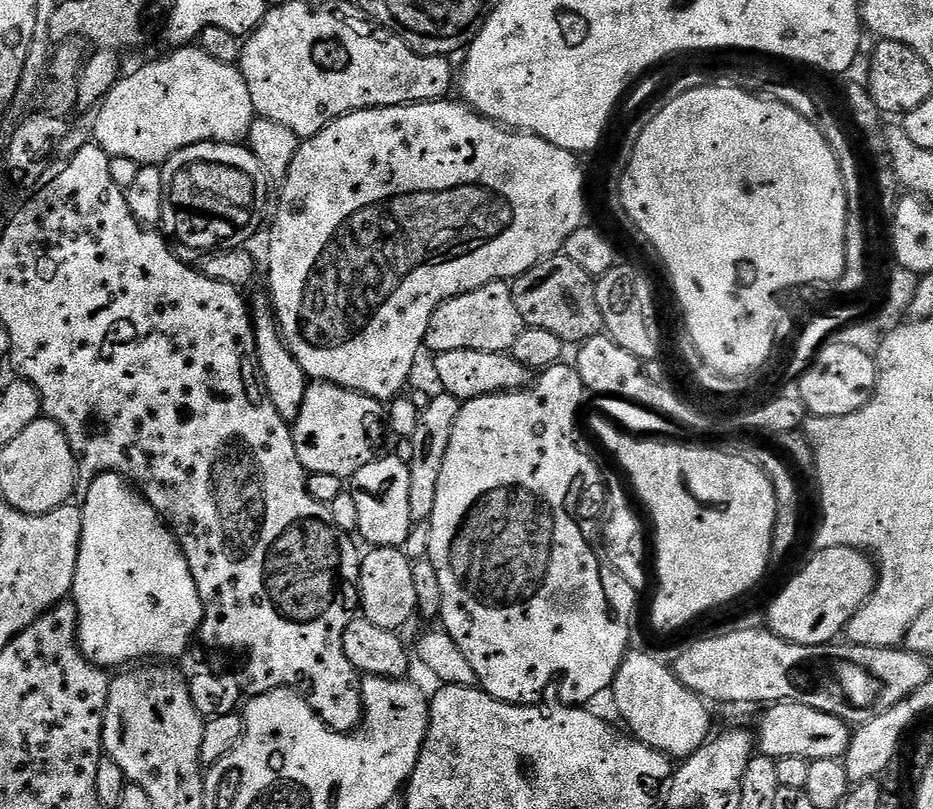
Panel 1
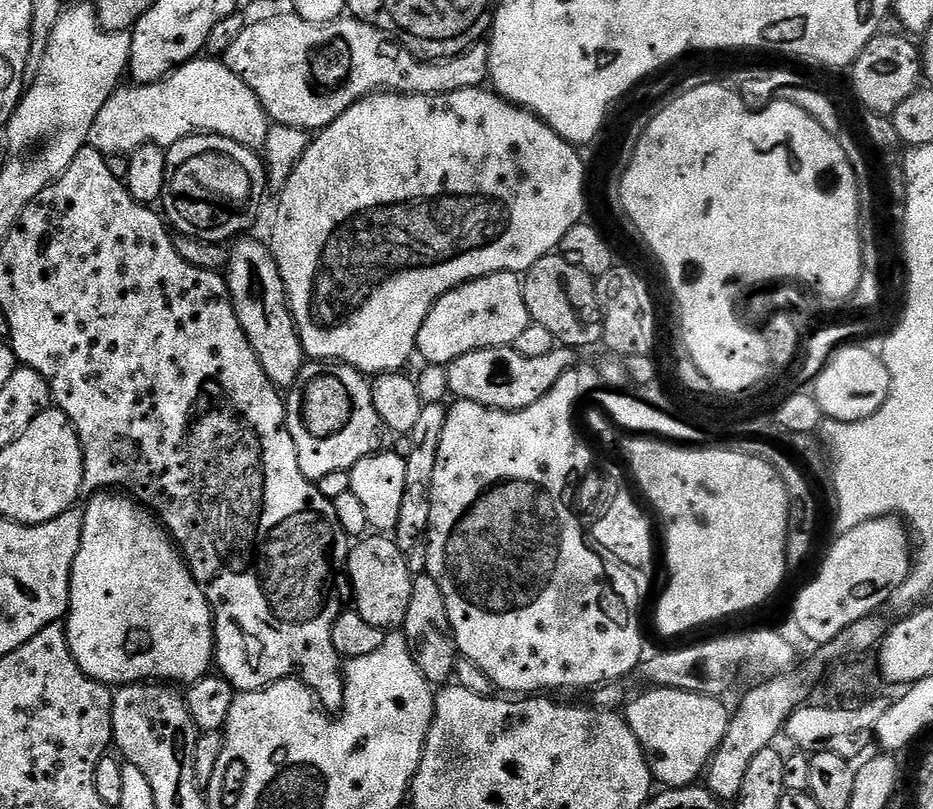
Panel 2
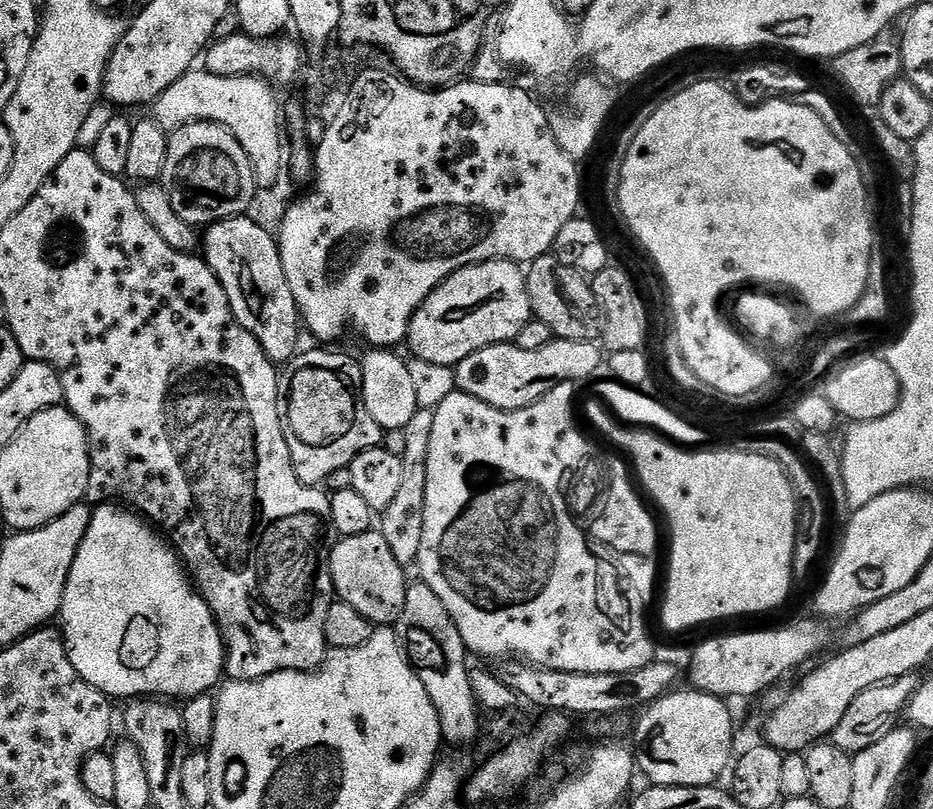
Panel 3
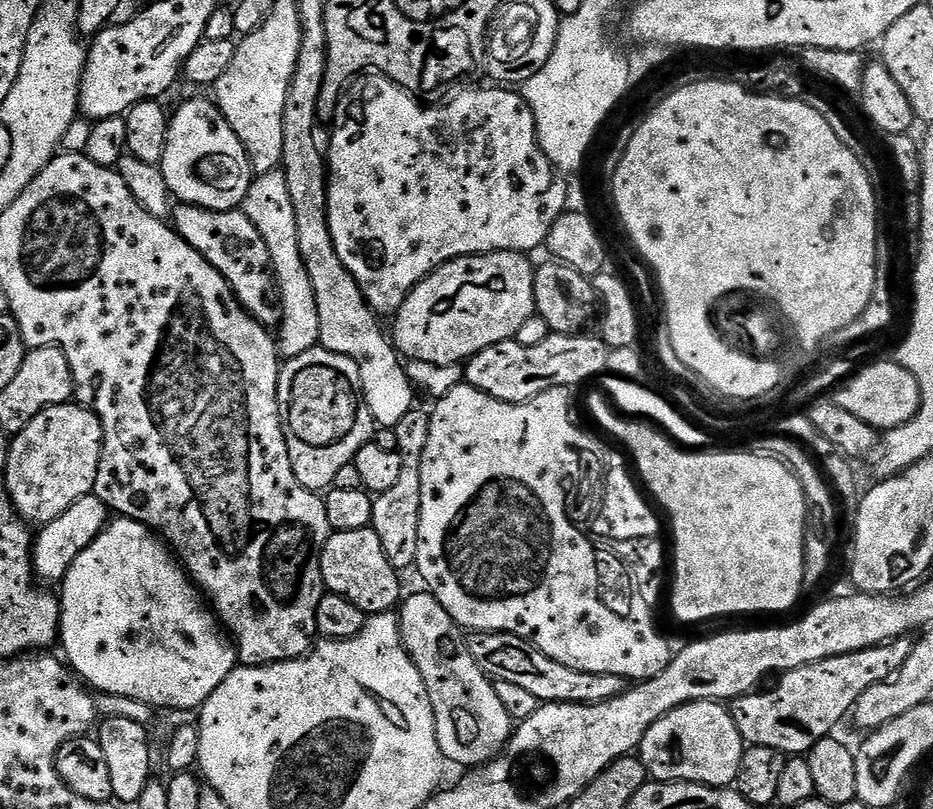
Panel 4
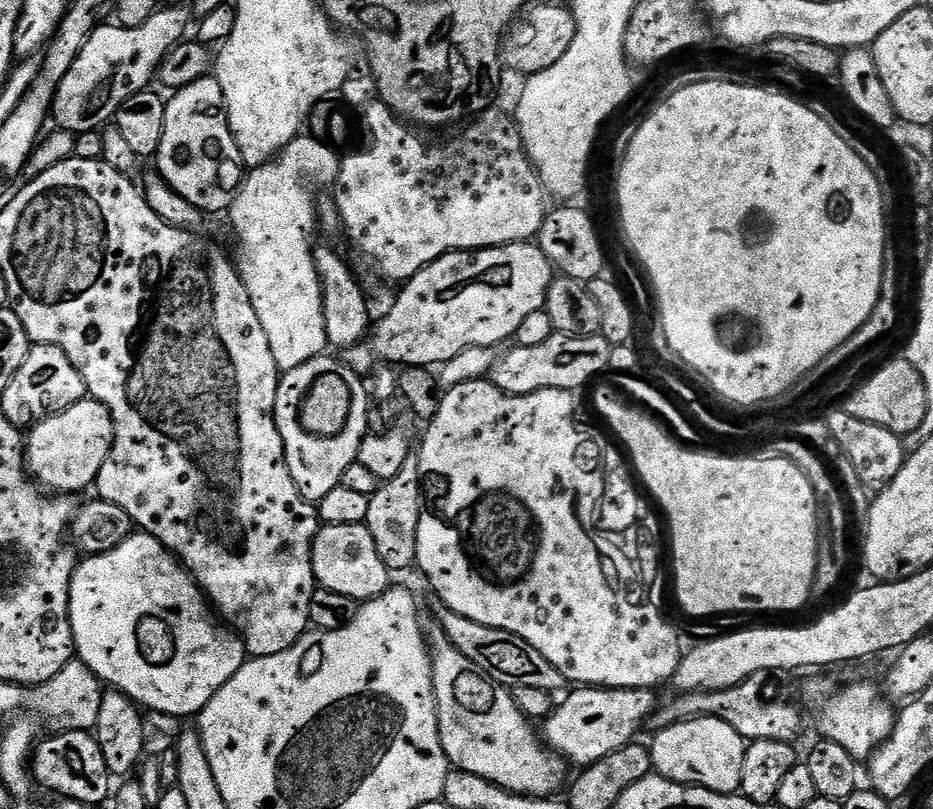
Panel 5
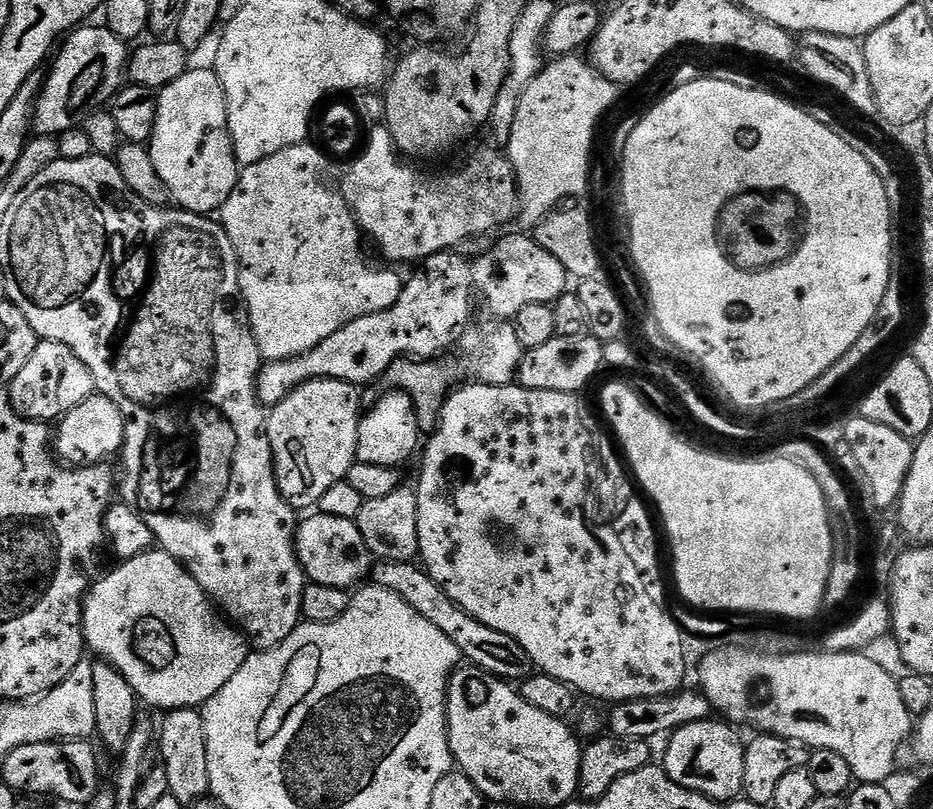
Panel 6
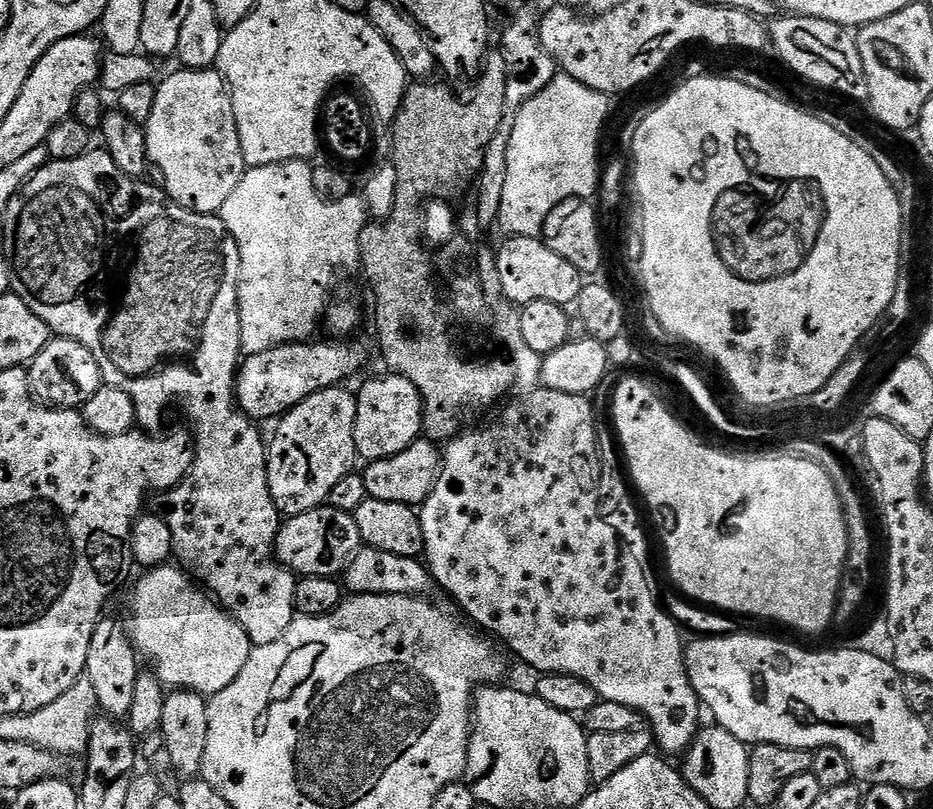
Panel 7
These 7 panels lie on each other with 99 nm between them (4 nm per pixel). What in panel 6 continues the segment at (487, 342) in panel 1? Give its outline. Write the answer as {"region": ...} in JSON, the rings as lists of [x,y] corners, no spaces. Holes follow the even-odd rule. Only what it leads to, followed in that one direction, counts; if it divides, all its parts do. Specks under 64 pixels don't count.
{"region":[[[531,235],[504,236],[485,256],[477,260],[463,260],[456,250],[439,252],[428,257],[426,266],[412,281],[403,285],[401,296],[396,305],[381,313],[360,317],[348,325],[342,326],[331,334],[324,342],[314,346],[308,353],[291,357],[289,360],[267,361],[260,369],[260,377],[256,380],[257,395],[261,404],[275,406],[283,402],[293,390],[311,380],[341,380],[357,386],[365,386],[371,380],[380,380],[384,372],[395,361],[401,358],[436,358],[439,352],[455,345],[470,324],[468,315],[472,312],[472,295],[481,292],[488,308],[496,318],[514,318],[522,310],[522,306],[535,304],[555,305],[561,296],[569,291],[570,277],[562,262],[550,254],[550,250],[542,250],[542,246]]]}

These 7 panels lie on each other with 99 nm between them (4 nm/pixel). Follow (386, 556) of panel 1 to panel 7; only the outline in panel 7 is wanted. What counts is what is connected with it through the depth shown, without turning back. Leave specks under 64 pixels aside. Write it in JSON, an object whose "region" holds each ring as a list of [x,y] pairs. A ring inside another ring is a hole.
{"region":[[[321,506],[287,517],[276,539],[276,559],[297,577],[330,576],[339,577],[348,563],[355,558],[362,547],[360,531],[355,515],[331,506]]]}

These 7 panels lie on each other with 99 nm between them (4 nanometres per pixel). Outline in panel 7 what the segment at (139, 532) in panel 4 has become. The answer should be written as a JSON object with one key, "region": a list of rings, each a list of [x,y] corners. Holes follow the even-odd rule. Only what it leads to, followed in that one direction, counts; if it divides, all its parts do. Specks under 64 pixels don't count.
{"region":[[[161,566],[145,571],[143,575],[132,592],[130,635],[137,653],[141,657],[150,655],[152,632],[160,632],[160,661],[154,665],[154,671],[165,689],[196,692],[205,698],[226,690],[226,686],[230,686],[230,682],[234,682],[234,678],[242,674],[242,666],[246,666],[252,653],[254,645],[246,630],[242,630],[239,622],[224,611],[207,591],[197,587],[187,571],[176,566]]]}

